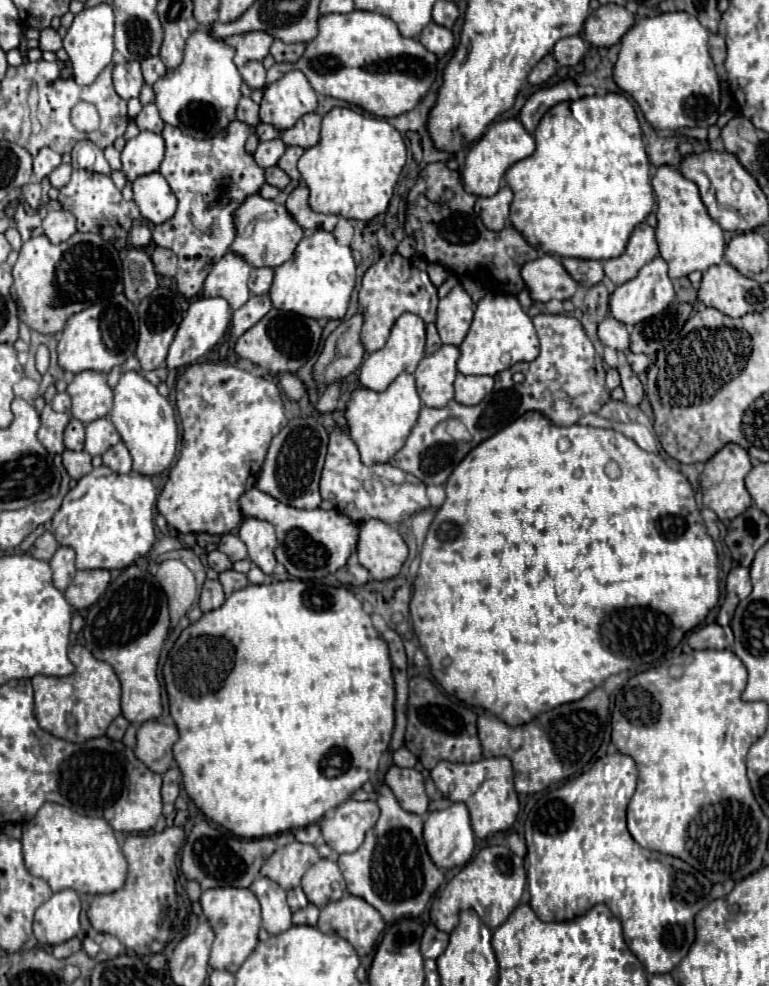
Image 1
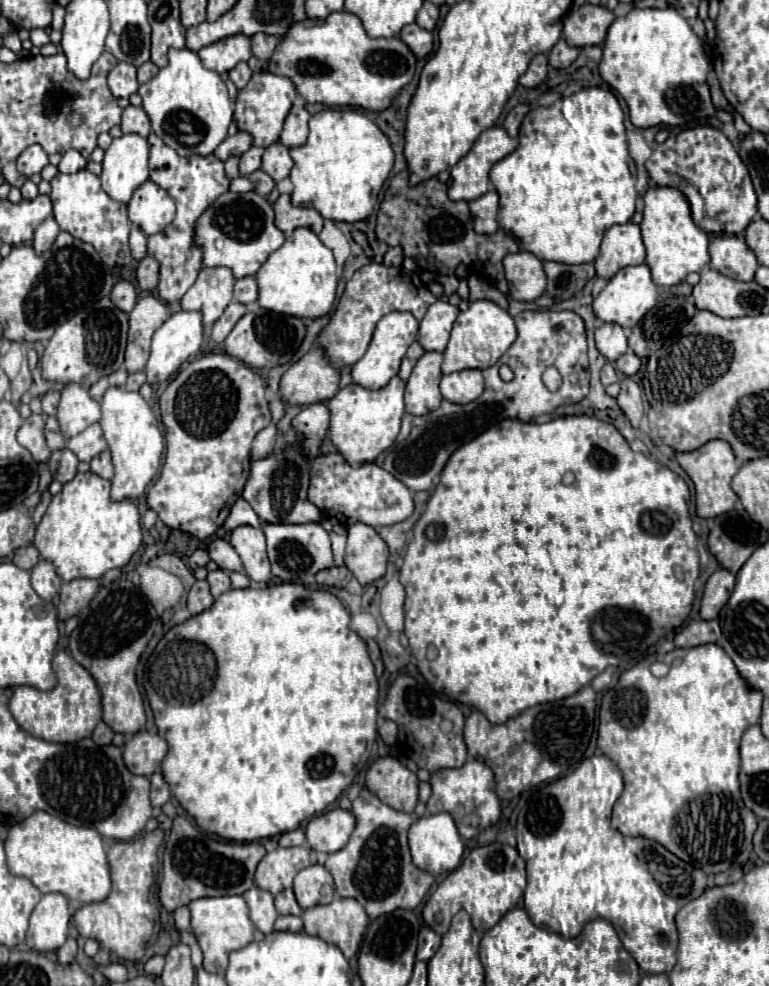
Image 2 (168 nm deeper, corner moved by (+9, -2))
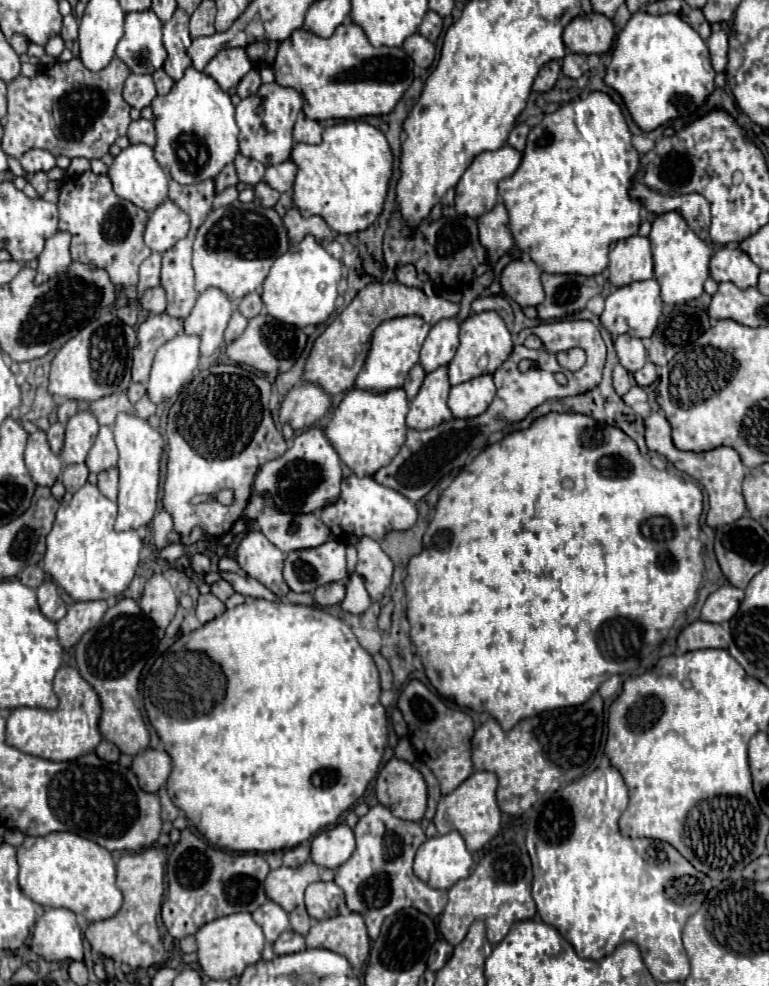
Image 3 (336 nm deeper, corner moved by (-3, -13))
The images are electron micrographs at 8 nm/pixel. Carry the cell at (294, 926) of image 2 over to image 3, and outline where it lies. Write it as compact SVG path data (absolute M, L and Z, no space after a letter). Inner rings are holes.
M296 931L282 933L274 943L274 955L288 955L288 953L304 951L304 949L306 949L304 937L300 933L296 933Z

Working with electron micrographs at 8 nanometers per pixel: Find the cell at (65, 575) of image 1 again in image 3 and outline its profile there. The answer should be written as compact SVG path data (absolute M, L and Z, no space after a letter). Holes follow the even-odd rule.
M44 581L36 589L36 595L38 595L38 605L40 605L40 611L44 617L58 623L66 615L66 603L60 599L58 589L52 581Z

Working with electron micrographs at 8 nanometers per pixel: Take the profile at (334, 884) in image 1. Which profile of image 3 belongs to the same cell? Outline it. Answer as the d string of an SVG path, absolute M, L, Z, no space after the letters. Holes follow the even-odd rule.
M322 881L308 885L306 911L312 919L326 919L350 913L342 889L336 883L322 883Z

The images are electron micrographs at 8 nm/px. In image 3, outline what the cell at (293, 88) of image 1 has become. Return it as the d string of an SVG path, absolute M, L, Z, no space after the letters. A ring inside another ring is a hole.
M268 83L258 89L256 95L242 99L236 105L236 123L240 127L240 153L252 157L264 165L278 165L290 159L294 147L292 127L302 111L302 97L290 87L280 87L278 83Z

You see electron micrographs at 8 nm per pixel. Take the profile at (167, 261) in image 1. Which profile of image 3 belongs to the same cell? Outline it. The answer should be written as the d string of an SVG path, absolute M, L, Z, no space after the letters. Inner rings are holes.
M154 287L154 289L148 289L142 299L140 299L140 305L142 309L146 309L148 313L156 315L156 313L162 313L166 309L166 293L162 287Z

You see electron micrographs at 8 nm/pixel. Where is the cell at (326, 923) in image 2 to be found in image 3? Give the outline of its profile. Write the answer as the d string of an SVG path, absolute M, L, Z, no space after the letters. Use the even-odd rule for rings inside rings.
M348 913L348 915L324 919L324 921L314 921L312 931L306 935L306 947L322 947L322 949L336 951L336 953L344 955L354 969L360 969L366 963L368 951L370 951L370 941L368 941L368 933L366 933L362 915Z

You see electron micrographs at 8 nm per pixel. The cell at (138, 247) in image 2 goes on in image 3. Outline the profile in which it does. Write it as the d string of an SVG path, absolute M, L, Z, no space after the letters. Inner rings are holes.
M152 253L144 263L140 265L140 281L138 281L138 293L142 295L144 291L158 287L160 285L160 263L162 257L160 253Z

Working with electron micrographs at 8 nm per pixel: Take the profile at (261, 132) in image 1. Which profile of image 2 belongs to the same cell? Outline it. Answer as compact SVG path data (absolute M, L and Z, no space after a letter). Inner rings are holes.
M240 130L240 132L236 132L234 136L228 136L228 138L214 150L214 154L216 154L222 162L226 162L228 156L240 156L240 154L244 154L252 144L254 144L252 134Z

